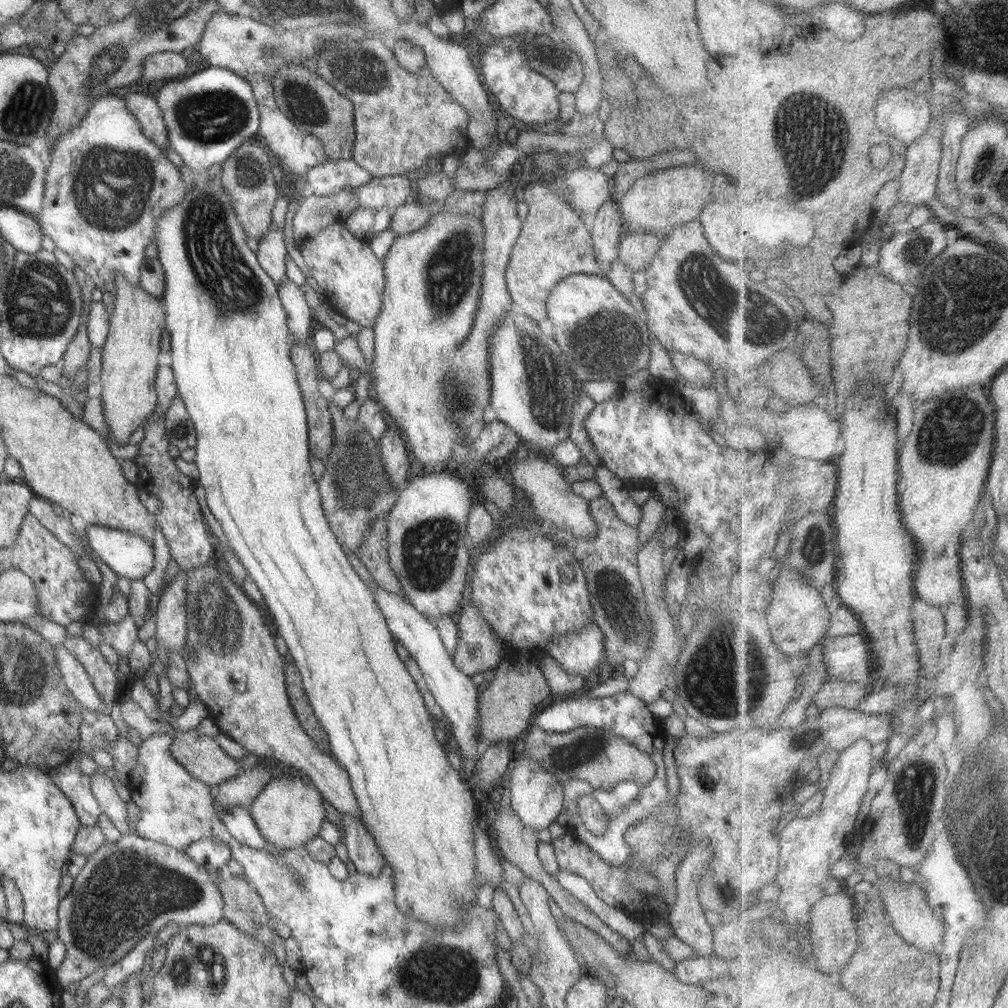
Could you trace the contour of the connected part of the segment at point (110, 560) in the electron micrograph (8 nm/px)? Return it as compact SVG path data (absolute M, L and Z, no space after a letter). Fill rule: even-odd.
M87 525L85 531L94 554L117 576L133 581L154 570L154 547L139 534L98 525Z

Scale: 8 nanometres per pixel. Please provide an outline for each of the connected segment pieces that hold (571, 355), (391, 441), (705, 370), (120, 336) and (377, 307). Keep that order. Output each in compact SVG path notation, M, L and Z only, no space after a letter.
M567 276L554 285L546 306L547 327L552 324L554 338L580 381L604 378L620 383L623 378L649 366L651 333L647 321L606 276Z
M390 424L378 442L380 460L382 460L384 471L387 472L388 480L394 484L394 490L399 489L402 482L407 480L406 474L410 470L410 464L408 464L410 458L400 434L401 432Z
M669 350L668 354L677 374L684 383L692 383L696 386L710 384L714 379L714 370L695 356L678 351Z
M115 276L115 309L111 314L109 333L102 349L102 370L100 373L100 383L102 392L100 395L103 402L102 416L105 418L106 426L110 430L110 436L118 444L128 444L130 436L142 427L149 417L154 414L154 409L158 404L157 392L155 391L156 371L158 370L157 356L160 354L160 334L167 326L164 322L162 305L160 299L146 292L144 287L131 285L125 276Z
M338 221L326 226L316 236L300 242L299 250L310 276L323 290L325 304L361 327L373 327L382 310L385 276L383 259L374 254L368 239L356 238L350 233L350 228L346 229L345 222Z

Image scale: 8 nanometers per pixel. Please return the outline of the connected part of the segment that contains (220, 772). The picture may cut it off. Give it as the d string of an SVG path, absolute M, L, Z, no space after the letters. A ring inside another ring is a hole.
M199 728L182 731L173 737L172 756L194 777L210 787L238 776L241 767L214 740Z

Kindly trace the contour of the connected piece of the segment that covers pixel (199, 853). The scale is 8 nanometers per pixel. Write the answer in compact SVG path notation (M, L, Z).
M217 836L193 842L184 851L194 862L211 872L217 868L224 869L231 859L230 847Z

